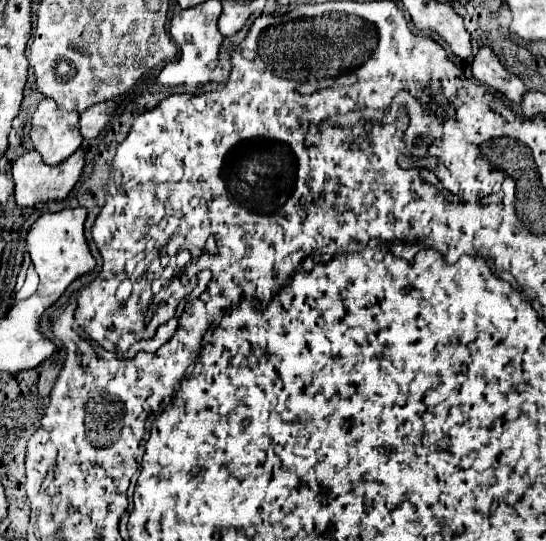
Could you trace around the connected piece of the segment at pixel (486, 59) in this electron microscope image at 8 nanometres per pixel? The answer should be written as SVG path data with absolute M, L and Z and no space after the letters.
M487 46L479 48L479 52L473 58L471 70L473 70L473 76L481 84L495 88L503 96L507 96L511 102L521 102L521 96L525 94L523 82L501 66L499 58L495 56L495 52L491 48L487 48Z

